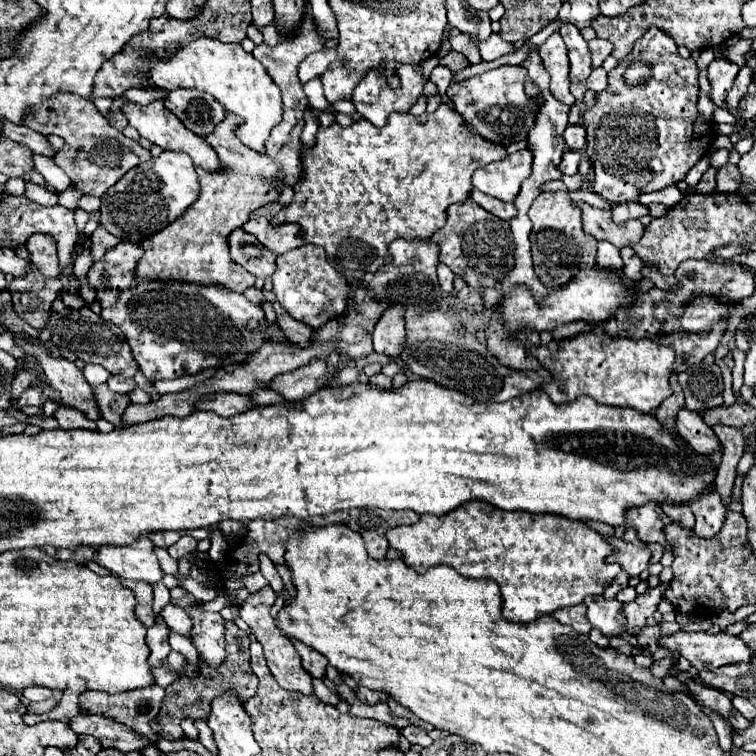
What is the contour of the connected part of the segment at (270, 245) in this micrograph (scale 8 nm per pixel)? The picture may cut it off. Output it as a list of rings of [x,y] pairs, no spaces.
[[[261,207],[261,209],[251,213],[251,217],[243,225],[243,229],[247,233],[255,235],[275,255],[305,245],[305,239],[301,235],[299,225],[293,225],[293,223],[289,223],[289,225],[267,225],[267,223],[263,223],[263,219],[265,219],[265,213]]]

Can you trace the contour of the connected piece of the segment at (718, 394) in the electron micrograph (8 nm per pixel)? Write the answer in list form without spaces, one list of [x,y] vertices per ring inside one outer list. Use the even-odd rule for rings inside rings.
[[[699,361],[687,371],[677,373],[677,381],[685,393],[685,405],[691,411],[703,413],[723,403],[723,379],[715,363]]]

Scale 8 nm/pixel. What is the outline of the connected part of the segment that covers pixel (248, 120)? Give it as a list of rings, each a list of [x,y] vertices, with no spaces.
[[[199,37],[187,45],[175,49],[169,57],[157,57],[155,53],[147,55],[151,81],[161,89],[177,87],[195,87],[211,93],[221,101],[227,111],[243,117],[243,125],[237,129],[237,137],[251,149],[263,151],[263,143],[269,137],[273,125],[281,121],[281,91],[267,75],[265,67],[239,43],[223,43],[211,37]]]

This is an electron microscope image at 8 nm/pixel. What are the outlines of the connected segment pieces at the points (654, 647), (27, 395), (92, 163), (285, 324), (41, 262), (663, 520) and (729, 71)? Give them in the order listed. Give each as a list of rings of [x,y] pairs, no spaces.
[[[643,627],[641,635],[637,637],[639,645],[647,651],[647,653],[657,653],[661,647],[659,647],[659,639],[661,639],[661,631],[659,627]]]
[[[29,387],[27,391],[21,393],[21,397],[17,399],[17,405],[19,405],[19,409],[25,405],[39,405],[41,407],[45,401],[47,401],[47,397],[37,387]]]
[[[57,93],[25,113],[23,125],[39,133],[53,133],[63,137],[65,147],[57,151],[55,163],[69,175],[71,185],[85,195],[101,197],[111,185],[115,185],[129,169],[151,159],[151,151],[143,149],[137,141],[127,139],[121,131],[111,127],[109,121],[97,111],[97,107],[79,95]]]
[[[273,301],[271,305],[273,305],[275,313],[277,313],[277,325],[289,337],[289,341],[295,341],[297,345],[307,345],[309,343],[309,331],[311,331],[311,327],[309,325],[301,325],[299,321],[293,321],[293,317],[289,317],[281,309],[281,305],[277,301]]]
[[[33,235],[25,243],[29,251],[29,261],[45,275],[45,277],[59,277],[59,259],[55,239],[49,235]]]
[[[647,503],[643,507],[631,507],[625,513],[625,525],[623,527],[633,527],[637,531],[637,537],[645,543],[657,541],[663,547],[669,547],[665,541],[665,527],[671,523],[671,519],[663,513],[661,505],[657,503]]]
[[[715,59],[711,61],[709,65],[709,71],[707,71],[707,77],[711,81],[711,99],[715,101],[715,105],[719,107],[725,107],[725,95],[727,91],[733,87],[733,79],[739,71],[739,65],[731,63],[729,59]]]

